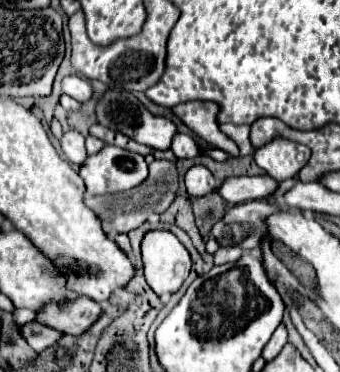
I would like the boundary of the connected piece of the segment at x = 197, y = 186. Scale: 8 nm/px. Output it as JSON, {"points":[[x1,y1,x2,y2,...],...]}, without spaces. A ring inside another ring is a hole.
{"points":[[195,165,185,175,185,187,191,197,205,197,217,189,217,181,203,165]]}

